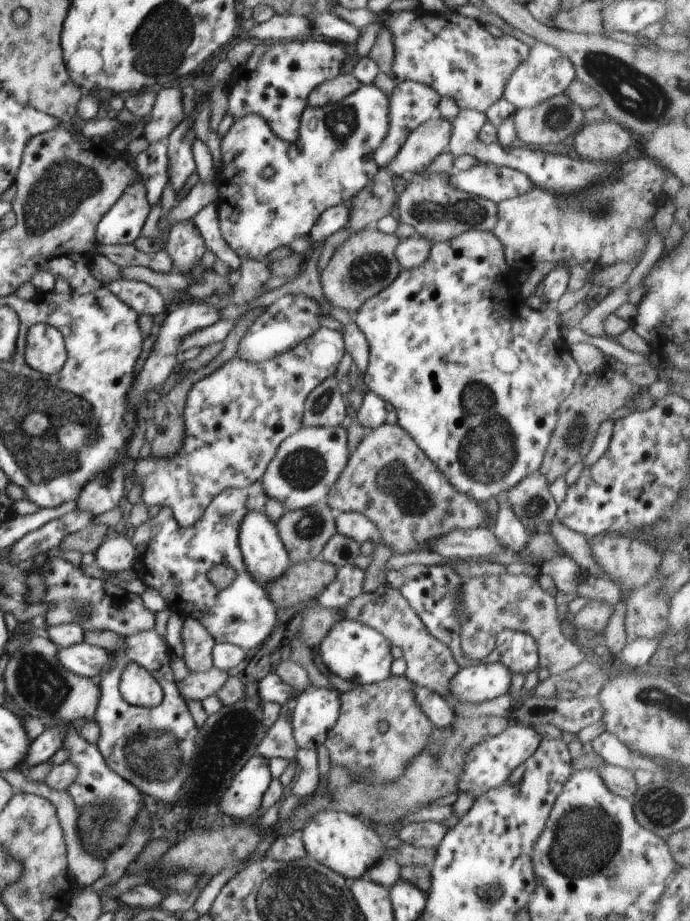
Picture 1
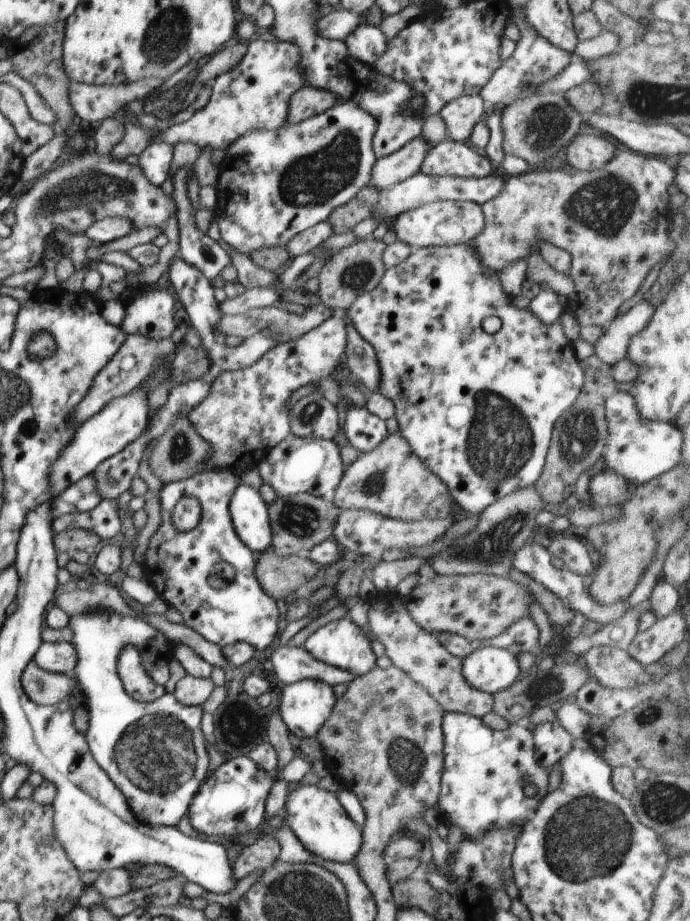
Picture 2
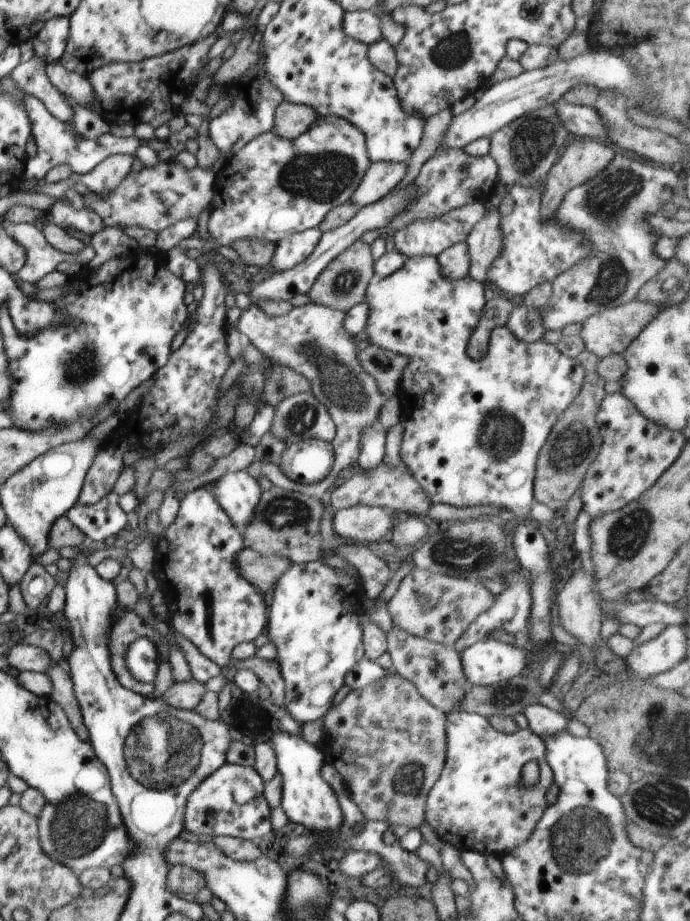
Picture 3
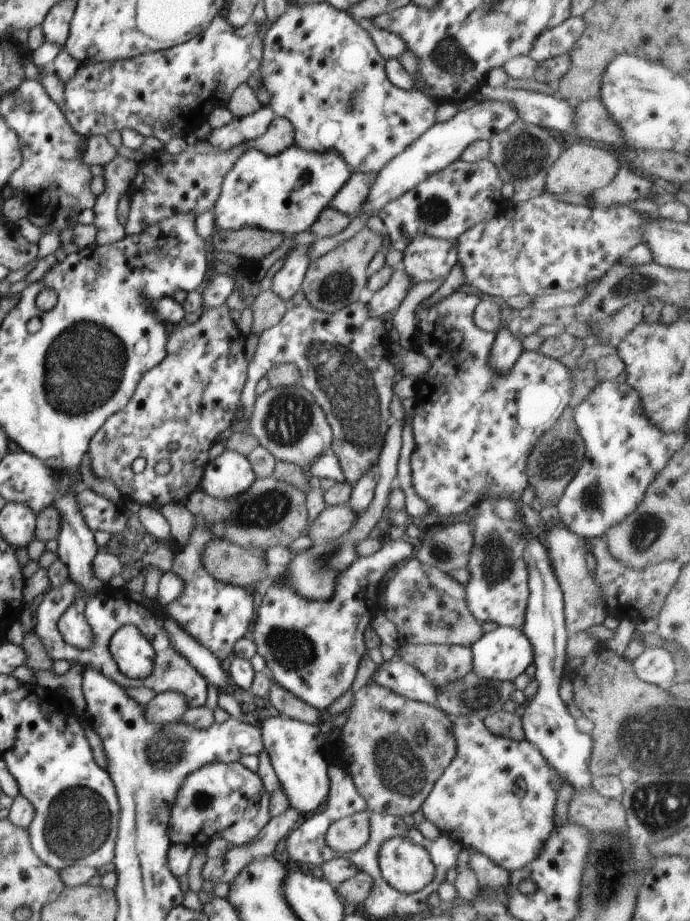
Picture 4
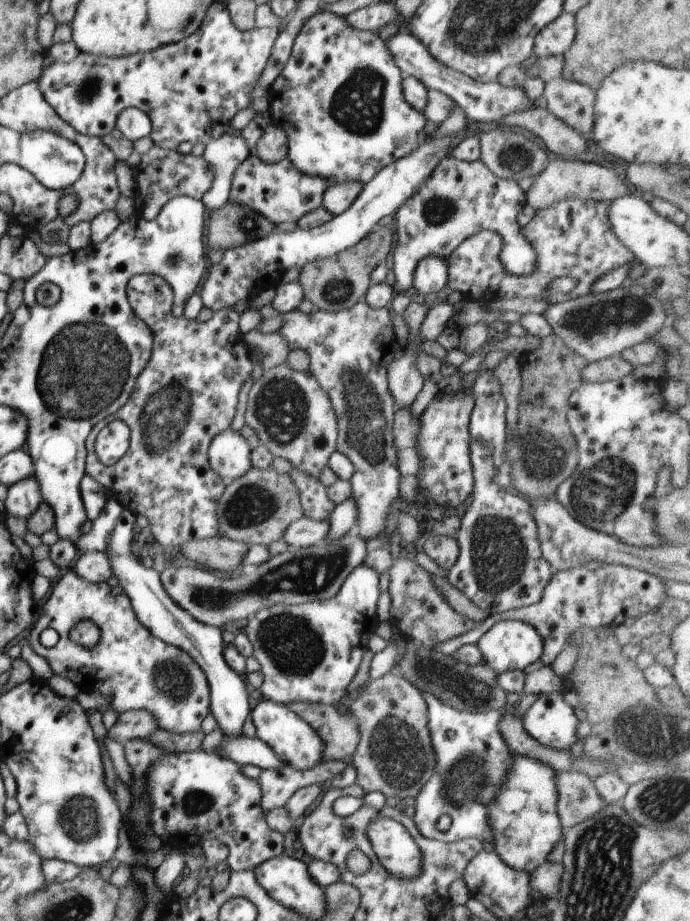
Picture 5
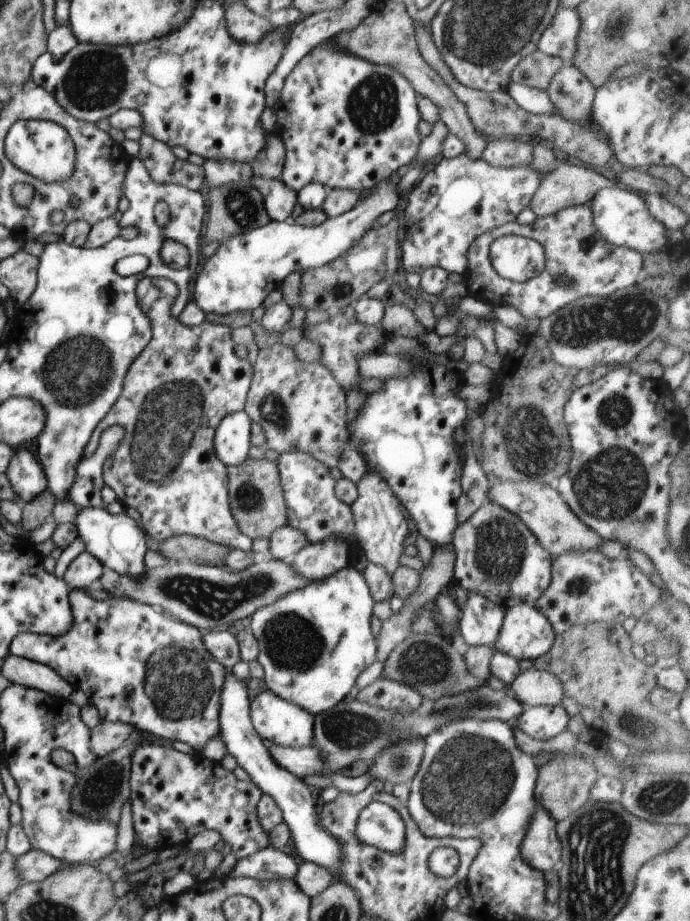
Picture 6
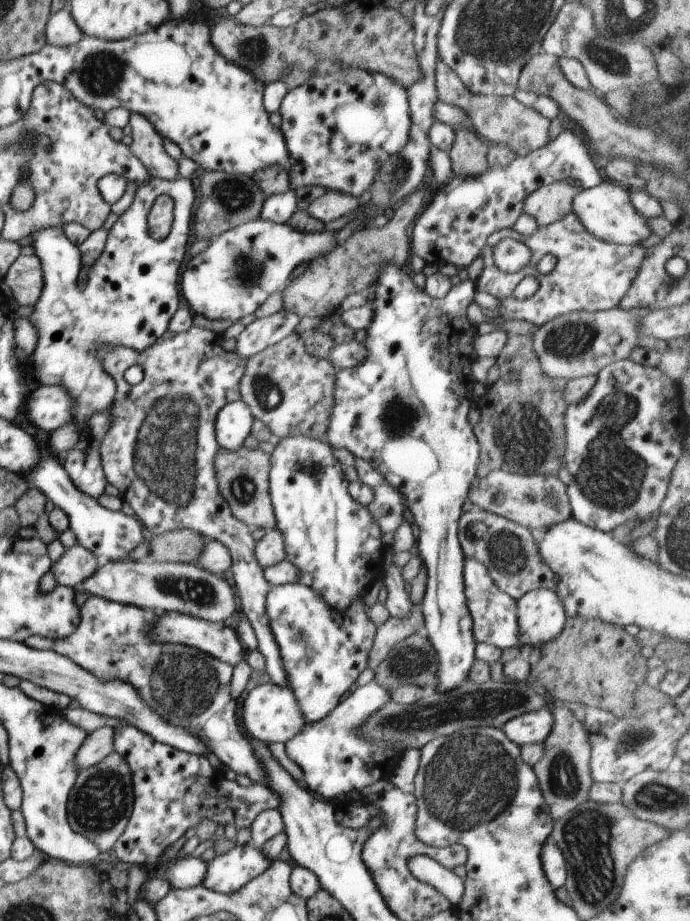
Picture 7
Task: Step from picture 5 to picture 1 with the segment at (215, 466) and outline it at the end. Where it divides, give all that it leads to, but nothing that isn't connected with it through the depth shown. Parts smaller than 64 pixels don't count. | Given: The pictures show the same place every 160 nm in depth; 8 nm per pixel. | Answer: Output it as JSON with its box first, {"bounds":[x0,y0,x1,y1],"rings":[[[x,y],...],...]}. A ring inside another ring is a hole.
{"bounds":[239,510,292,588],"rings":[[[247,510],[239,530],[239,545],[248,569],[255,581],[266,588],[278,580],[292,565],[285,546],[279,540],[279,530],[266,513]]]}

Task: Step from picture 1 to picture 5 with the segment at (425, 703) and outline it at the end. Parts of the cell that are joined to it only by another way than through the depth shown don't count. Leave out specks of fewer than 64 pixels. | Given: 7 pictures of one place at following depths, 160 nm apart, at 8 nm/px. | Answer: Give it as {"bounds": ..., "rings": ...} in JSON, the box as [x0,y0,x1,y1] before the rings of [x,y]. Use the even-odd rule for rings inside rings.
{"bounds":[487,753,564,875],"rings":[[[516,753],[511,756],[505,784],[499,786],[495,799],[487,806],[495,851],[504,865],[530,875],[547,860],[564,832],[557,811],[558,799],[557,772],[552,766]]]}

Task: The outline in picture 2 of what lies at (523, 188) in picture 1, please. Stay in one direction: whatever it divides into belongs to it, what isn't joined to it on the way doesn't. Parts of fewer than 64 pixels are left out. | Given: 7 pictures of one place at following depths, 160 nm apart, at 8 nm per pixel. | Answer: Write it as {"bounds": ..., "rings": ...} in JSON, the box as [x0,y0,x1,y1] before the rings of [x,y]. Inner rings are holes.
{"bounds":[370,169,510,224],"rings":[[[494,169],[494,171],[488,174],[488,176],[483,176],[480,178],[459,177],[456,175],[432,176],[418,172],[416,175],[412,175],[405,181],[398,183],[395,187],[382,192],[379,201],[376,203],[376,206],[372,210],[373,214],[370,217],[374,215],[380,215],[383,218],[381,224],[388,224],[388,222],[394,221],[394,218],[396,218],[400,213],[404,213],[405,210],[417,207],[418,205],[424,203],[430,203],[431,201],[441,201],[446,199],[451,201],[470,201],[483,205],[489,200],[492,200],[494,197],[497,197],[503,191],[504,185],[507,183],[507,178],[510,178],[510,176],[506,176],[506,174],[501,171],[501,169]]]}

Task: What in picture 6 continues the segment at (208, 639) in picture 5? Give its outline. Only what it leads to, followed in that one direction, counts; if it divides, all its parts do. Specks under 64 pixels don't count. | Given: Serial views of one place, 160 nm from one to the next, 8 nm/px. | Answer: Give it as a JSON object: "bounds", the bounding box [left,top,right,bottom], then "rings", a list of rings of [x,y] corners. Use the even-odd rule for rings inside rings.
{"bounds":[74,508,341,882],"rings":[[[105,508],[80,509],[74,524],[78,539],[85,544],[85,550],[95,556],[106,569],[131,579],[140,579],[147,572],[148,568],[144,565],[144,554],[148,552],[146,532],[127,513],[115,515]],[[231,669],[225,670],[225,681],[220,691],[219,736],[226,745],[227,752],[236,759],[239,766],[250,775],[251,781],[258,785],[263,793],[275,798],[283,814],[283,821],[291,830],[291,839],[300,855],[308,862],[318,863],[331,872],[334,882],[341,882],[341,844],[317,824],[318,803],[312,800],[311,789],[303,779],[284,770],[274,762],[268,749],[262,744],[262,738],[256,732],[251,721],[251,698],[248,696],[245,681],[233,675]]]}

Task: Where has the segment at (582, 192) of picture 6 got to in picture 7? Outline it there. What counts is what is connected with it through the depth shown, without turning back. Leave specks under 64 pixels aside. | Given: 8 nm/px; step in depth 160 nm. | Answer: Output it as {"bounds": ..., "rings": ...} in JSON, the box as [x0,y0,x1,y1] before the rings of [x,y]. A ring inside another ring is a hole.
{"bounds":[523,179,580,228],"rings":[[[568,179],[542,185],[528,196],[523,213],[530,214],[540,228],[549,226],[570,214],[572,200],[580,192]]]}

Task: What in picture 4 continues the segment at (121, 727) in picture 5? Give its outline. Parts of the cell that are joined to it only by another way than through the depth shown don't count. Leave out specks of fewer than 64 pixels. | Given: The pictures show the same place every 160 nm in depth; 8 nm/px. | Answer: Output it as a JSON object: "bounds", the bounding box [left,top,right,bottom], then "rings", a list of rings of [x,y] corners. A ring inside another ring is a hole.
{"bounds":[144,692,189,724],"rings":[[[178,692],[157,694],[144,708],[146,708],[144,712],[146,720],[156,724],[172,724],[180,719],[186,710],[189,710],[186,698]]]}

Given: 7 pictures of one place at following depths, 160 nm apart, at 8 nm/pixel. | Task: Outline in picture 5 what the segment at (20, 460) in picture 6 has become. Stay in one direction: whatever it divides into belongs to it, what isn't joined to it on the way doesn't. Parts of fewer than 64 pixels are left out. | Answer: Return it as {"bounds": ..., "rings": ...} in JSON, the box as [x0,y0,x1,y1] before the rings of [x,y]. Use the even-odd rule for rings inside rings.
{"bounds":[3,476,42,520],"rings":[[[35,476],[31,479],[14,483],[8,489],[7,497],[4,501],[3,517],[10,516],[28,520],[29,516],[36,512],[42,501],[41,490]]]}

